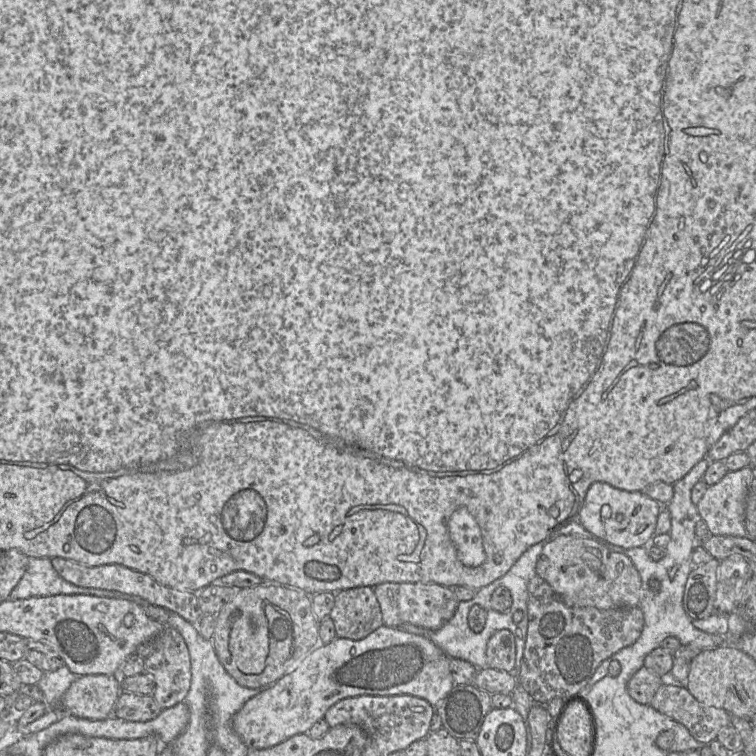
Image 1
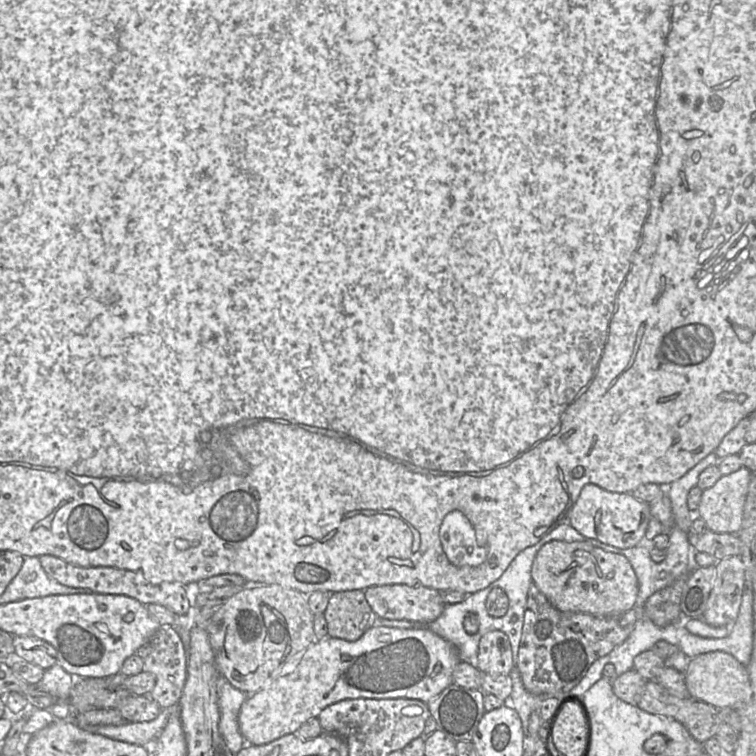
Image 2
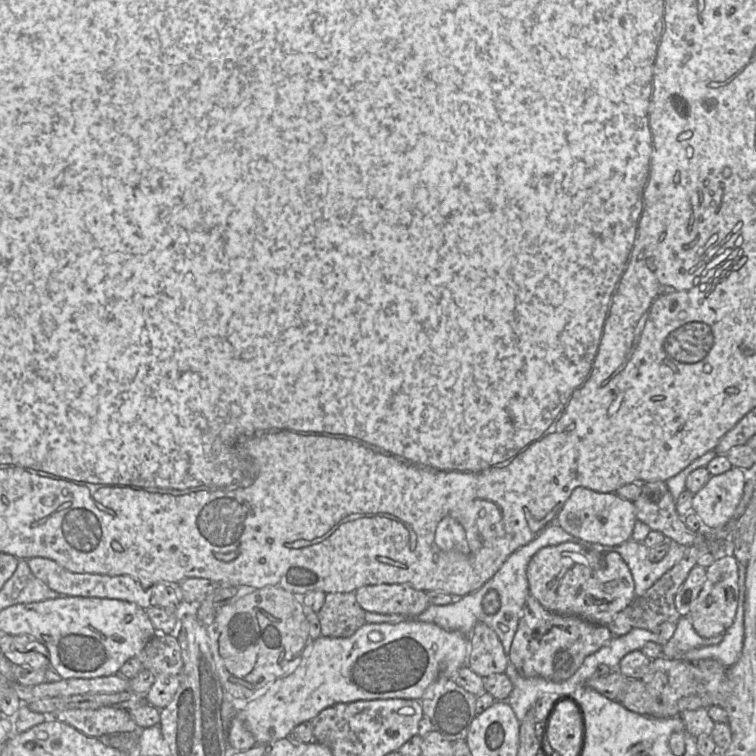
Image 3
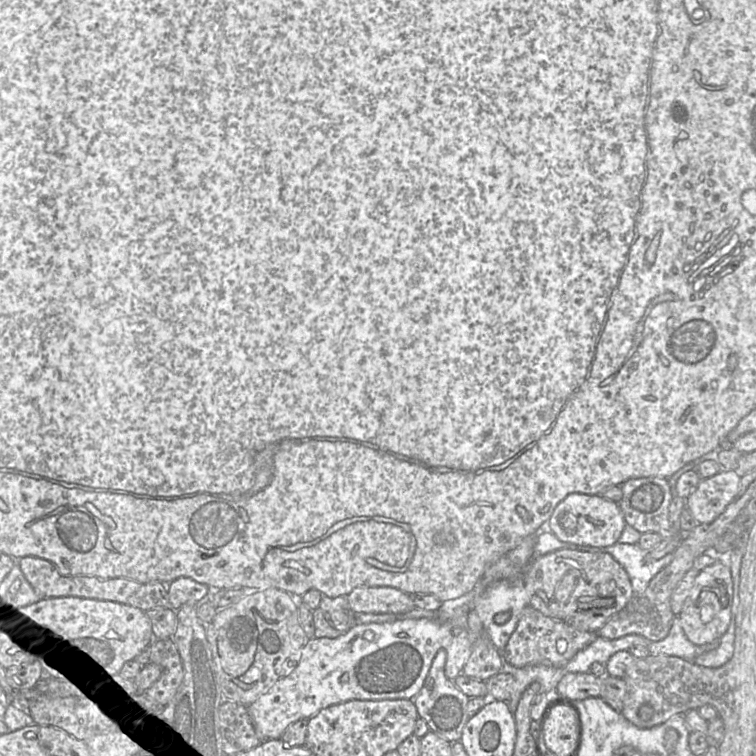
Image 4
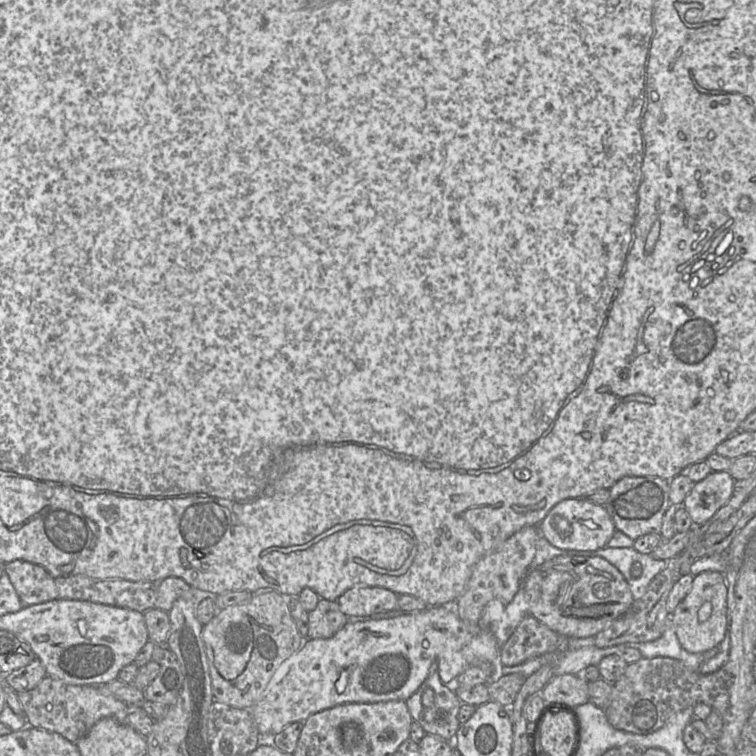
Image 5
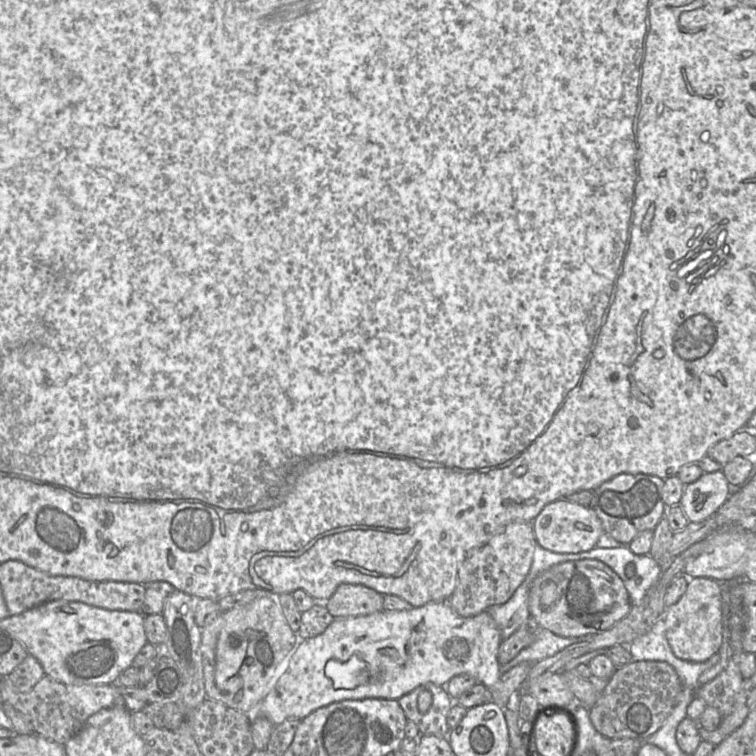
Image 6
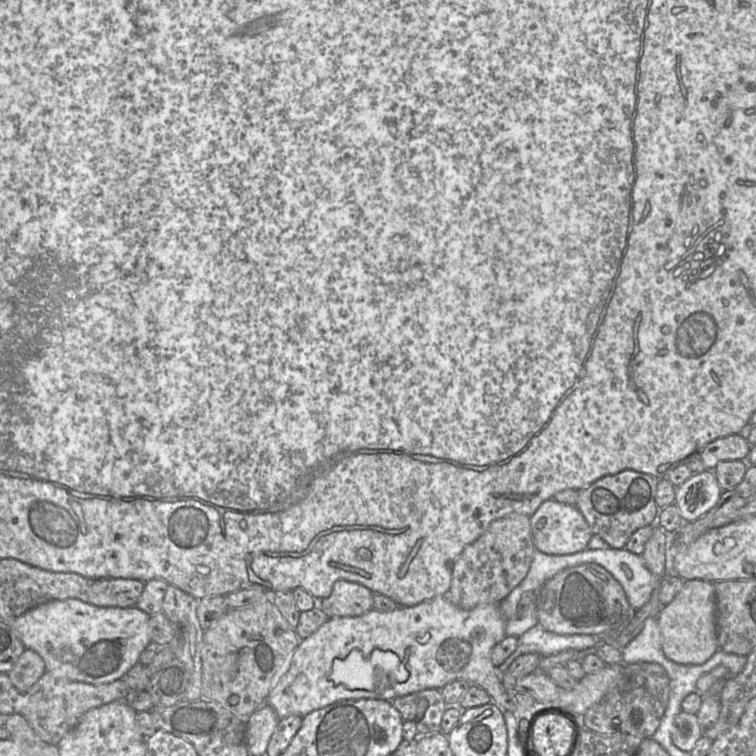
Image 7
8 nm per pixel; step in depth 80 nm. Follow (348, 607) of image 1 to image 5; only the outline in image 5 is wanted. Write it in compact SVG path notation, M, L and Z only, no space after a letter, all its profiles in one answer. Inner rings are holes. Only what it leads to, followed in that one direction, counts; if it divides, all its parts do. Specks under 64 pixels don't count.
M320 598L316 608L308 612L308 639L334 636L349 621L336 600Z

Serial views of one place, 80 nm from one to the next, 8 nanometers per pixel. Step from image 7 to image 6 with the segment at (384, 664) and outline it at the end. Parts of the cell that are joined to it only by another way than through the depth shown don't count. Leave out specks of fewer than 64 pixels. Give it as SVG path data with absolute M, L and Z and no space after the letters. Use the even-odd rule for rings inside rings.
M356 654L345 662L329 660L325 674L335 689L353 689L368 680L366 663Z

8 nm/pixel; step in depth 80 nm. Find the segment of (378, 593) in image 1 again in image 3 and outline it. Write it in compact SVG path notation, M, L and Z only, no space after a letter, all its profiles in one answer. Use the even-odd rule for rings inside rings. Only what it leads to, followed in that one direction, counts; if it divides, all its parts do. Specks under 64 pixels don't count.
M374 584L358 588L356 600L365 611L416 617L429 607L425 591L408 584Z

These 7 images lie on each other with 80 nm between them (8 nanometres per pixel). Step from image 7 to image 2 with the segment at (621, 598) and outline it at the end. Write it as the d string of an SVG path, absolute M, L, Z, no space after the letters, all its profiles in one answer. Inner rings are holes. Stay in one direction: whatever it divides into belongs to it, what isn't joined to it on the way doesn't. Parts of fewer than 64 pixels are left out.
M552 541L536 554L531 568L532 583L549 602L563 612L600 617L619 617L637 600L638 580L629 560L585 542Z

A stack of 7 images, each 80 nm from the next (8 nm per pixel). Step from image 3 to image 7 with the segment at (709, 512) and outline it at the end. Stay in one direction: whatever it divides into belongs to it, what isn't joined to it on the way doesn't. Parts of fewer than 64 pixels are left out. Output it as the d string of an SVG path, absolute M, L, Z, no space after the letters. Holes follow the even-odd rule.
M713 470L694 474L676 488L674 503L678 506L684 523L705 515L717 504L723 492Z

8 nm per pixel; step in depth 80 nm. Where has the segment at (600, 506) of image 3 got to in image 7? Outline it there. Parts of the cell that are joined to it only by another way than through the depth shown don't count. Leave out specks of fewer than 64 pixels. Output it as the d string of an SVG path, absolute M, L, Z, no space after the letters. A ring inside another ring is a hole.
M549 499L540 504L529 516L531 534L535 548L545 554L565 555L585 550L593 532L576 506L562 504Z

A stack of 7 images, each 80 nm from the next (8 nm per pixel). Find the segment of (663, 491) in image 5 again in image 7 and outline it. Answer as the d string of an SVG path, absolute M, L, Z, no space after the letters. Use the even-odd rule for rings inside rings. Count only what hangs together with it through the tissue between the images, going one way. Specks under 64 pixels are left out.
M630 469L607 475L589 487L578 490L576 507L586 519L593 535L603 539L610 548L622 549L636 530L647 525L656 525L660 510L655 501L659 480Z

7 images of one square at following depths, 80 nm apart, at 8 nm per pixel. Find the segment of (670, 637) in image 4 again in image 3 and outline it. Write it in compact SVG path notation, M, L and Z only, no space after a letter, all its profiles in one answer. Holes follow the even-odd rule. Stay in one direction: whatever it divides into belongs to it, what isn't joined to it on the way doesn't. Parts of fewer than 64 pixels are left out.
M680 617L672 637L663 645L662 655L666 658L683 659L683 655L693 649L719 644L724 634L703 638L694 630L688 617Z

